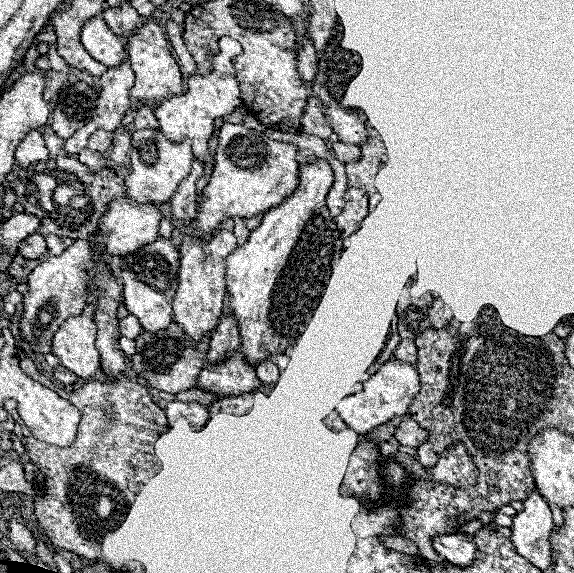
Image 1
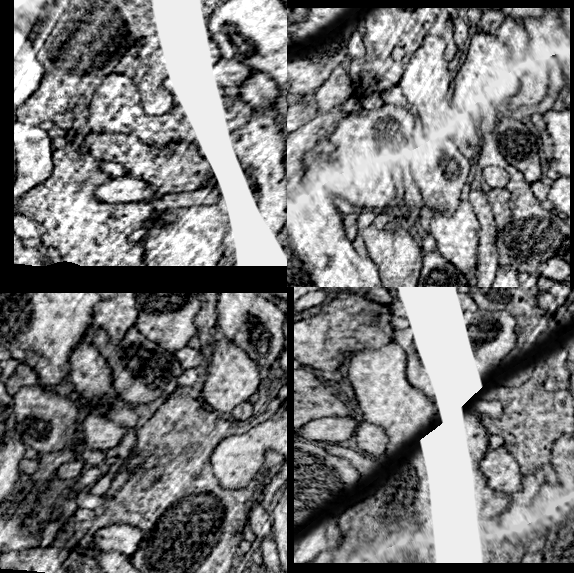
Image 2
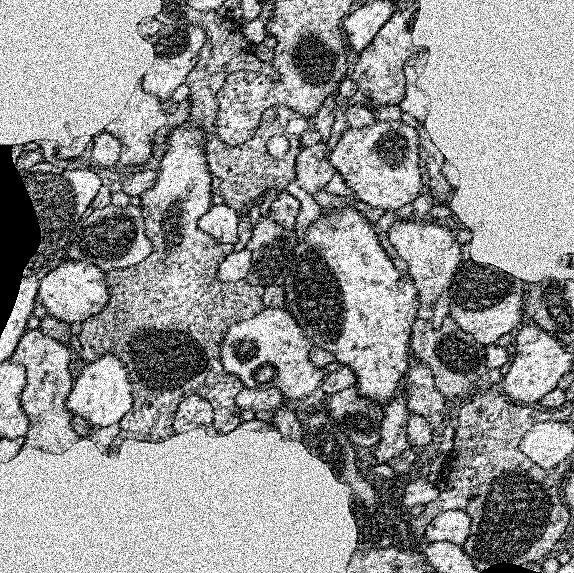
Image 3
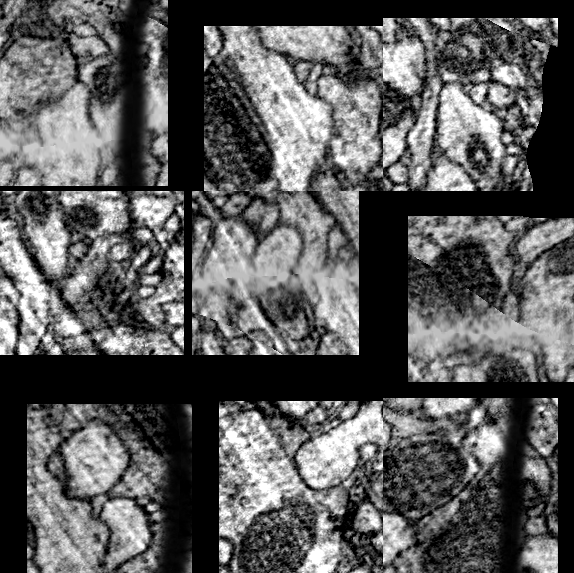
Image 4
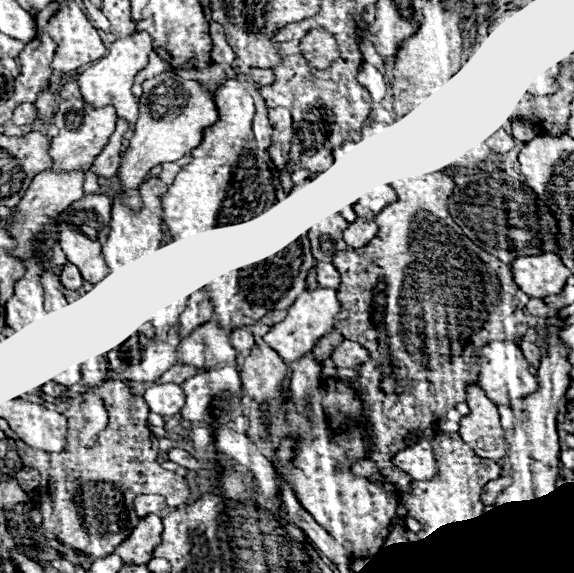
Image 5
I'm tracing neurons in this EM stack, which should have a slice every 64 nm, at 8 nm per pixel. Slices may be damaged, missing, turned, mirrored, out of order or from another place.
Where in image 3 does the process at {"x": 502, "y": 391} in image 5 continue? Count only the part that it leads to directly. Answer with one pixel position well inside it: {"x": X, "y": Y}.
{"x": 101, "y": 394}

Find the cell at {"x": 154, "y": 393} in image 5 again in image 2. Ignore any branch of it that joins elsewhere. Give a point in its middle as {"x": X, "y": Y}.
{"x": 99, "y": 434}

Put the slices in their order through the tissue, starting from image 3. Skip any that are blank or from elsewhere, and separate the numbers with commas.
3, 2, 4, 1, 5

